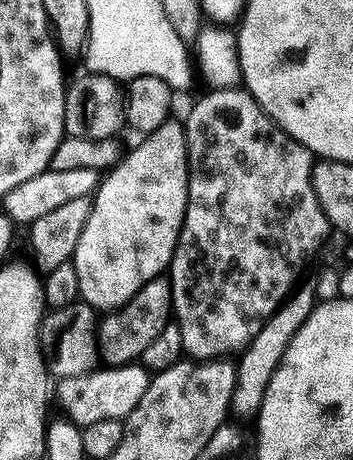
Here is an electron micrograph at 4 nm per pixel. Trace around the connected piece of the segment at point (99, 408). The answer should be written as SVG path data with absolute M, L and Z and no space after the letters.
M125 363L123 367L111 369L97 369L85 371L83 375L66 377L59 380L60 403L67 418L81 428L90 425L94 421L106 421L107 419L128 418L128 415L142 401L142 393L146 393L150 372L147 367L136 363Z

